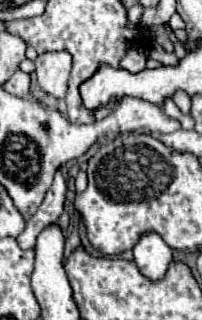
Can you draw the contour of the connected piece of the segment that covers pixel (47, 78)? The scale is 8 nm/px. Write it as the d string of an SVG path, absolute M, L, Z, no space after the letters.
M54 51L38 55L34 63L36 63L38 85L42 87L42 91L56 99L64 99L68 89L72 57L66 51Z

